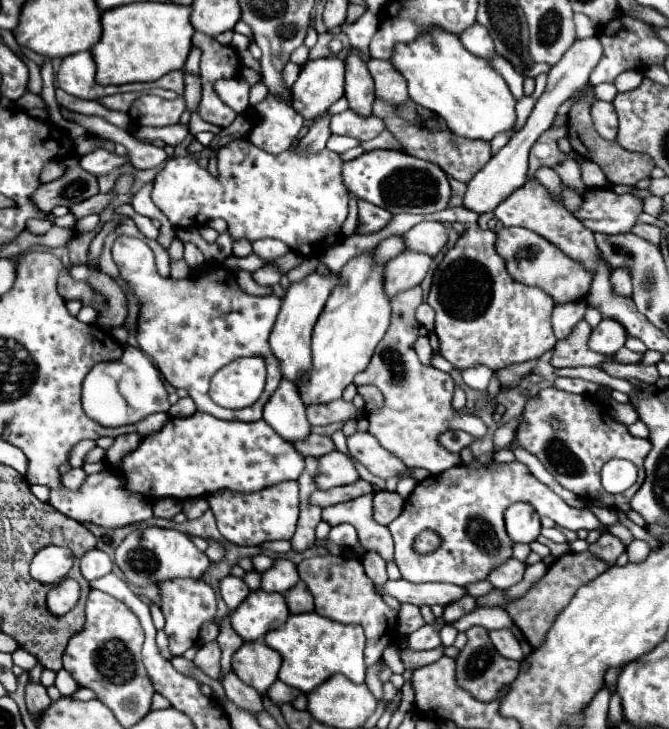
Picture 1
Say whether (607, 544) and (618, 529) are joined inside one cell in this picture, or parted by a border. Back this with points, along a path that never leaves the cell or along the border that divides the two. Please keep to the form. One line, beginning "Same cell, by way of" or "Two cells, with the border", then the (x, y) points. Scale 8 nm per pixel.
Two cells, with the border (609, 533), (615, 535), (615, 537), (618, 537), (627, 547)

